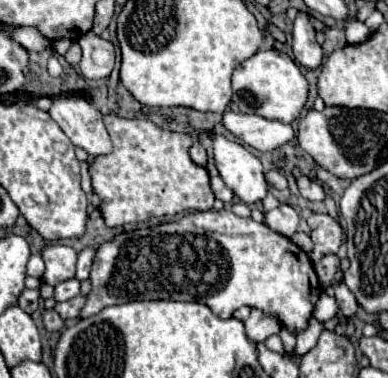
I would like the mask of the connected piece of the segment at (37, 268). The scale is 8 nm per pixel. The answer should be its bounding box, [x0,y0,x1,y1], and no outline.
[27,256,45,278]

